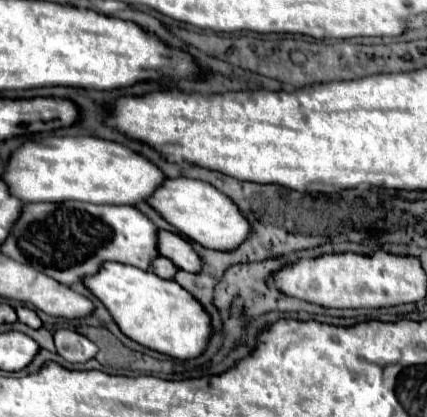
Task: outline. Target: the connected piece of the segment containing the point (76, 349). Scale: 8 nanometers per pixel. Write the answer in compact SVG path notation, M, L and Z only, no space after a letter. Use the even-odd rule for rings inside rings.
M57 329L55 331L55 347L57 353L71 363L85 363L95 357L97 345L89 341L85 335L73 331L73 329Z

